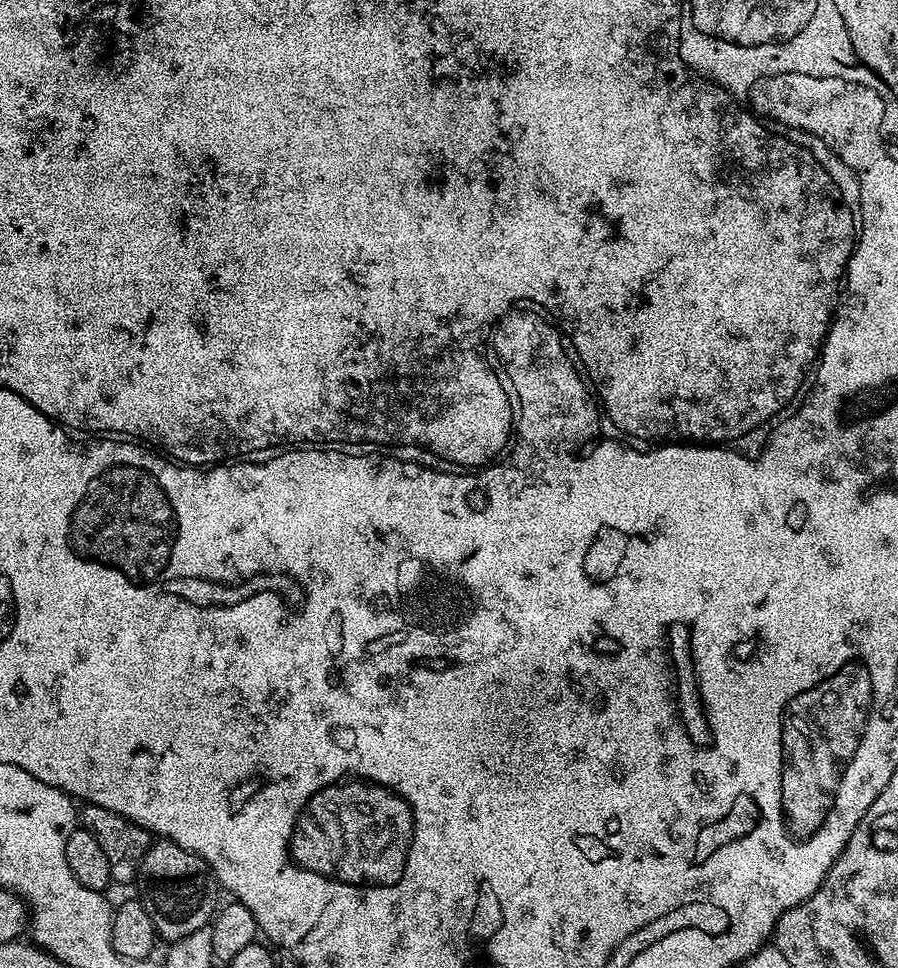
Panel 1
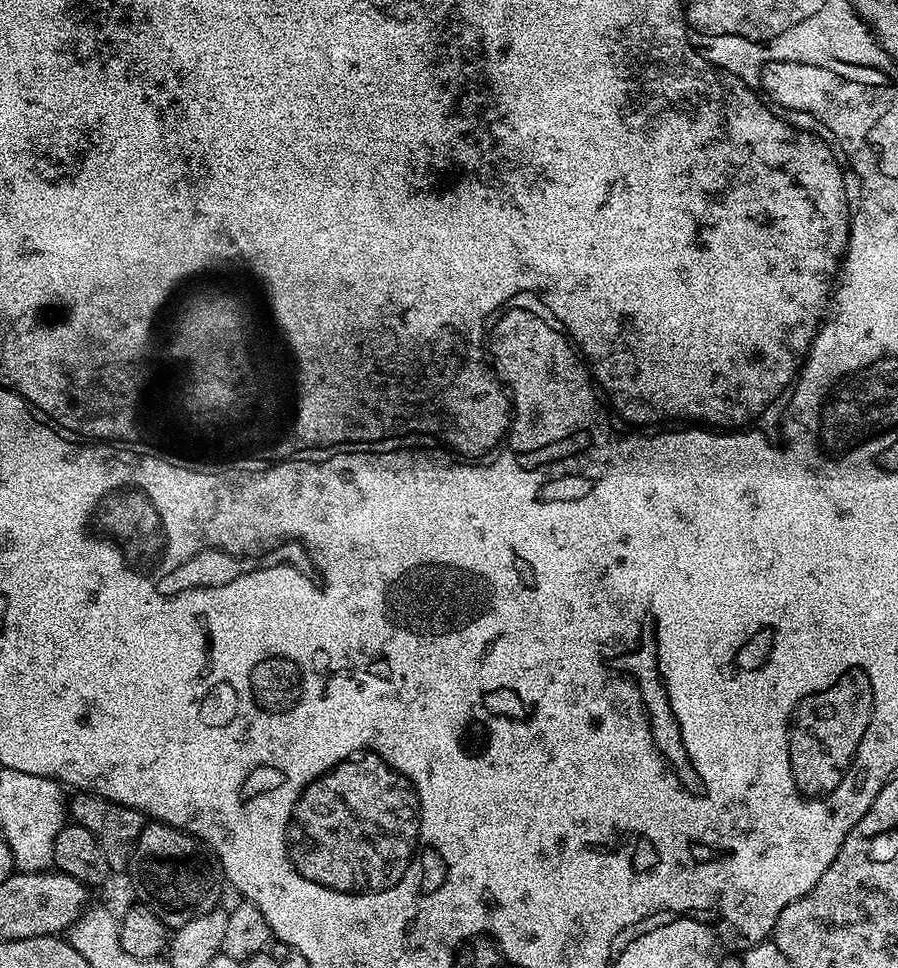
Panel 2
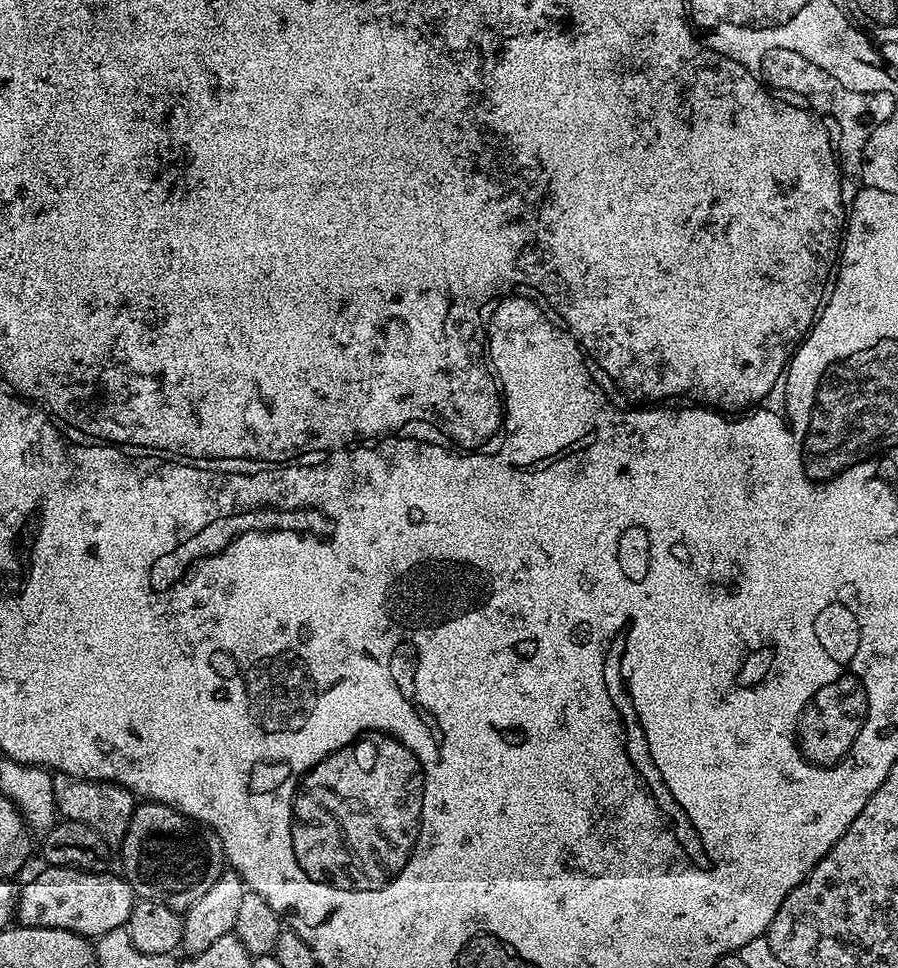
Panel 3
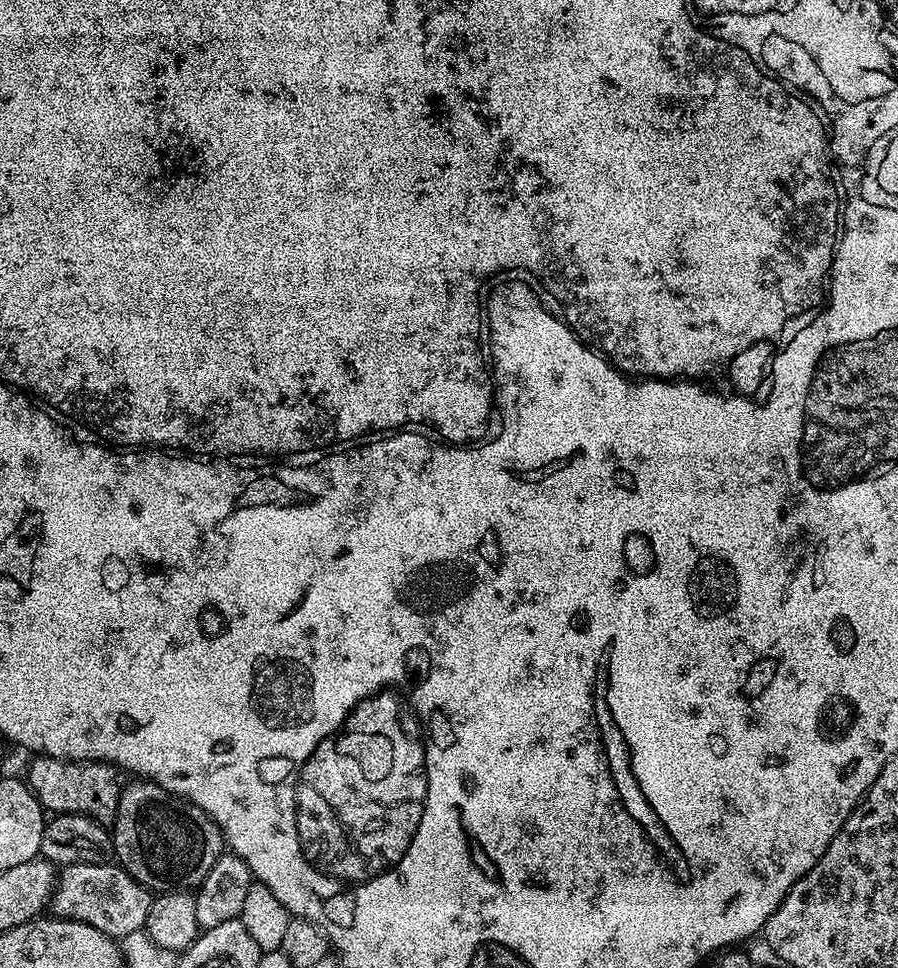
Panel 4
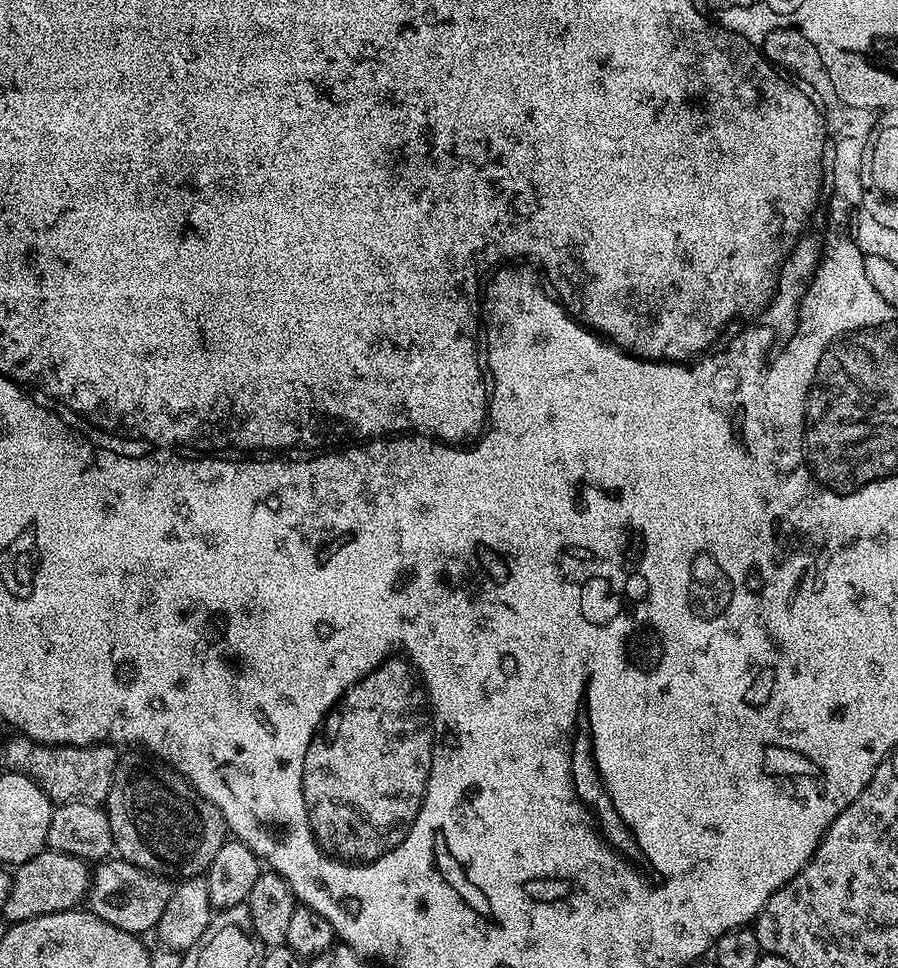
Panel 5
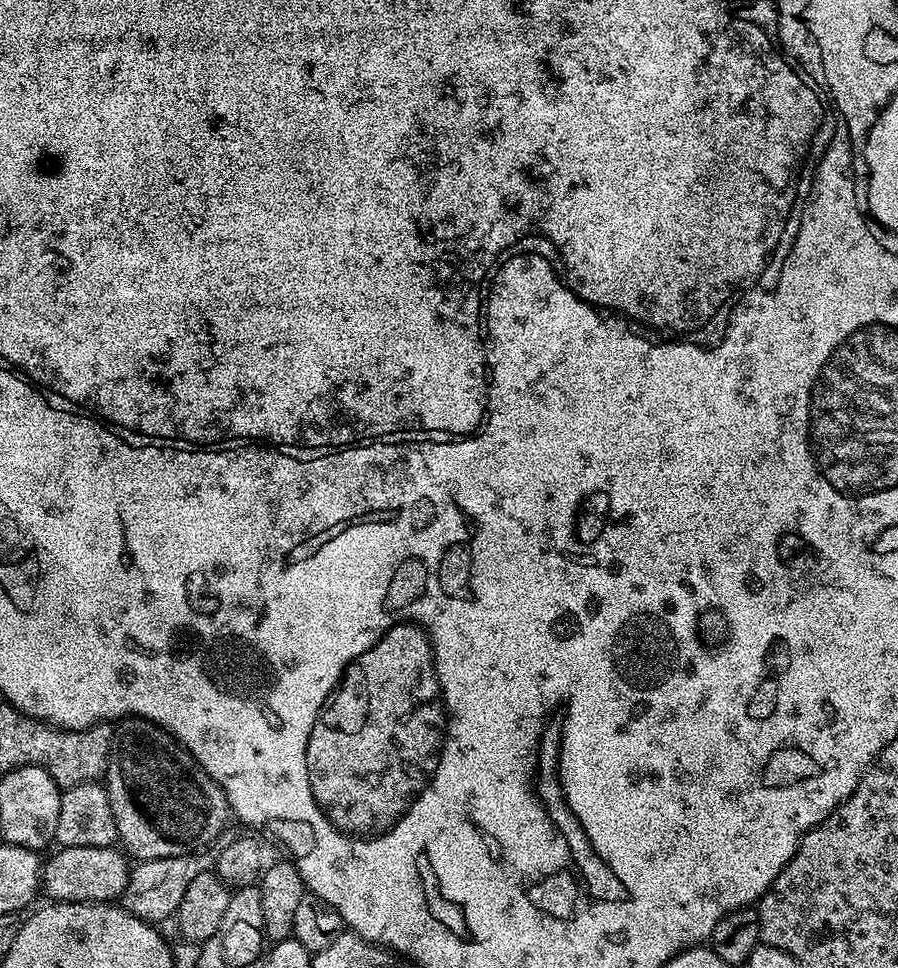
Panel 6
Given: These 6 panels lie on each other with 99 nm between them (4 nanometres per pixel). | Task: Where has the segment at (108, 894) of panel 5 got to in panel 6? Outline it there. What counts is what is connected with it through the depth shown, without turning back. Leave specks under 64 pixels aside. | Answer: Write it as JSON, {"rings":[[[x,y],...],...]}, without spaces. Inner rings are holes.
{"rings":[[[225,830],[216,837],[215,846],[205,847],[199,852],[187,852],[185,856],[175,856],[174,858],[139,861],[131,869],[126,882],[126,890],[120,895],[119,903],[140,920],[160,922],[156,920],[164,920],[167,916],[168,919],[175,917],[190,882],[194,882],[194,878],[198,878],[198,874],[213,871],[220,849],[230,846],[230,842],[234,842],[236,837],[235,831]]]}

